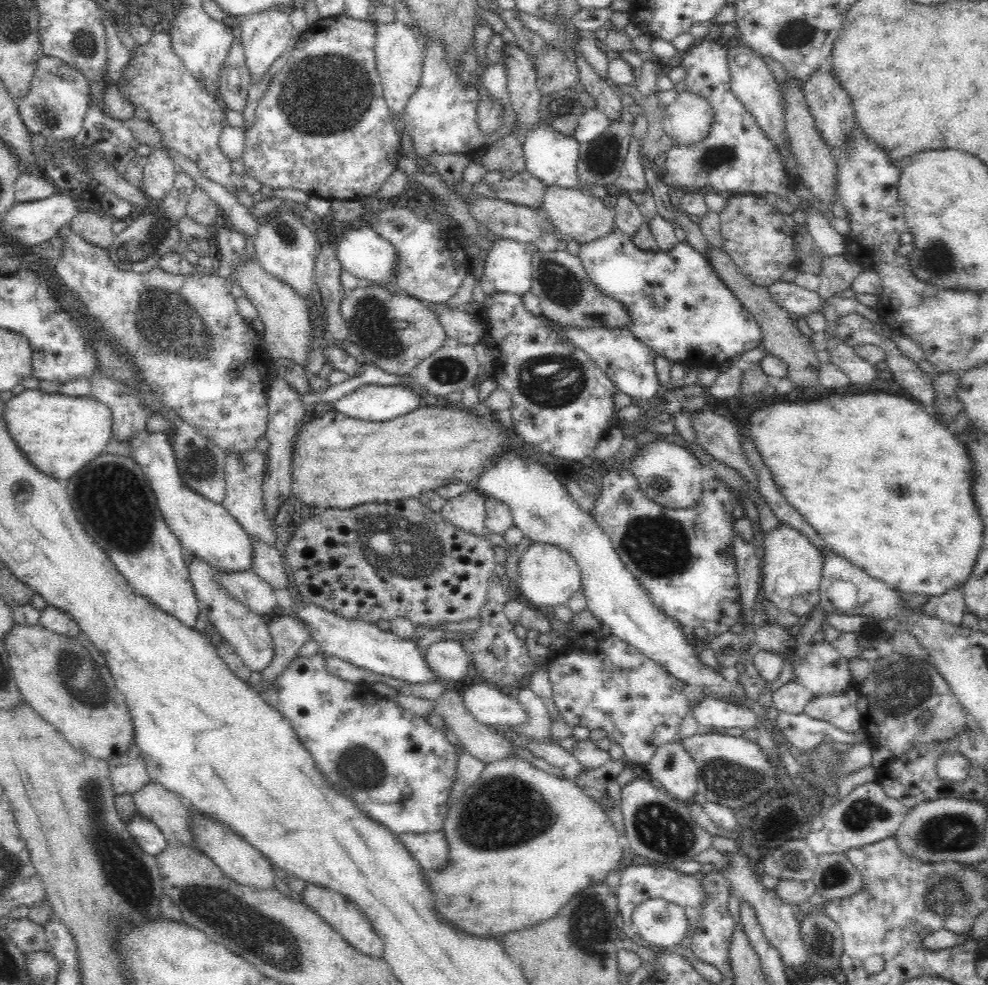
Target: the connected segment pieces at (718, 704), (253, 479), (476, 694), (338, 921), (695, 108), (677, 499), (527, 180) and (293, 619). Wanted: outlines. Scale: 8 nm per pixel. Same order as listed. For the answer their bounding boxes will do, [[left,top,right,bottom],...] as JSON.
[[690,696,758,732],[223,449,276,547],[460,682,527,728],[301,884,384,959],[662,92,712,144],[628,440,708,508],[493,171,546,209],[259,616,313,689]]

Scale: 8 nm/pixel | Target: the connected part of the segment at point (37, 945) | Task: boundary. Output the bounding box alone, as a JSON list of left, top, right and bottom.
[4,917,51,954]

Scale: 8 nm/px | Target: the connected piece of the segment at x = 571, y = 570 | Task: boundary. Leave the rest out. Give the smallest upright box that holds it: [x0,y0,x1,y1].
[518,542,581,607]

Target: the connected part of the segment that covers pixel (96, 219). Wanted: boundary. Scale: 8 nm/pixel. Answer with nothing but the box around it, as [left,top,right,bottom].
[70,210,116,249]

